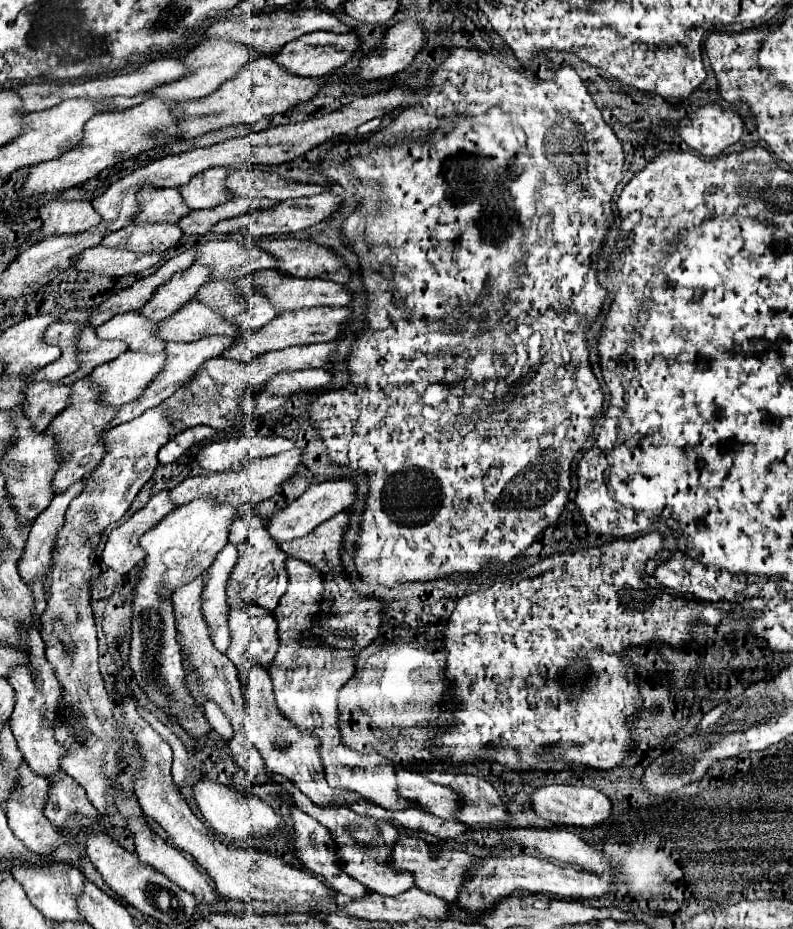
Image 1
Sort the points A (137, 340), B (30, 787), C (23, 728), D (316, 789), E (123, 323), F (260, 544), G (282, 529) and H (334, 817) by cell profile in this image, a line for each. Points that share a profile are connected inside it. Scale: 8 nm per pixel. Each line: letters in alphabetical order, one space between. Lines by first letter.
A E
B
C
D
F
G
H

